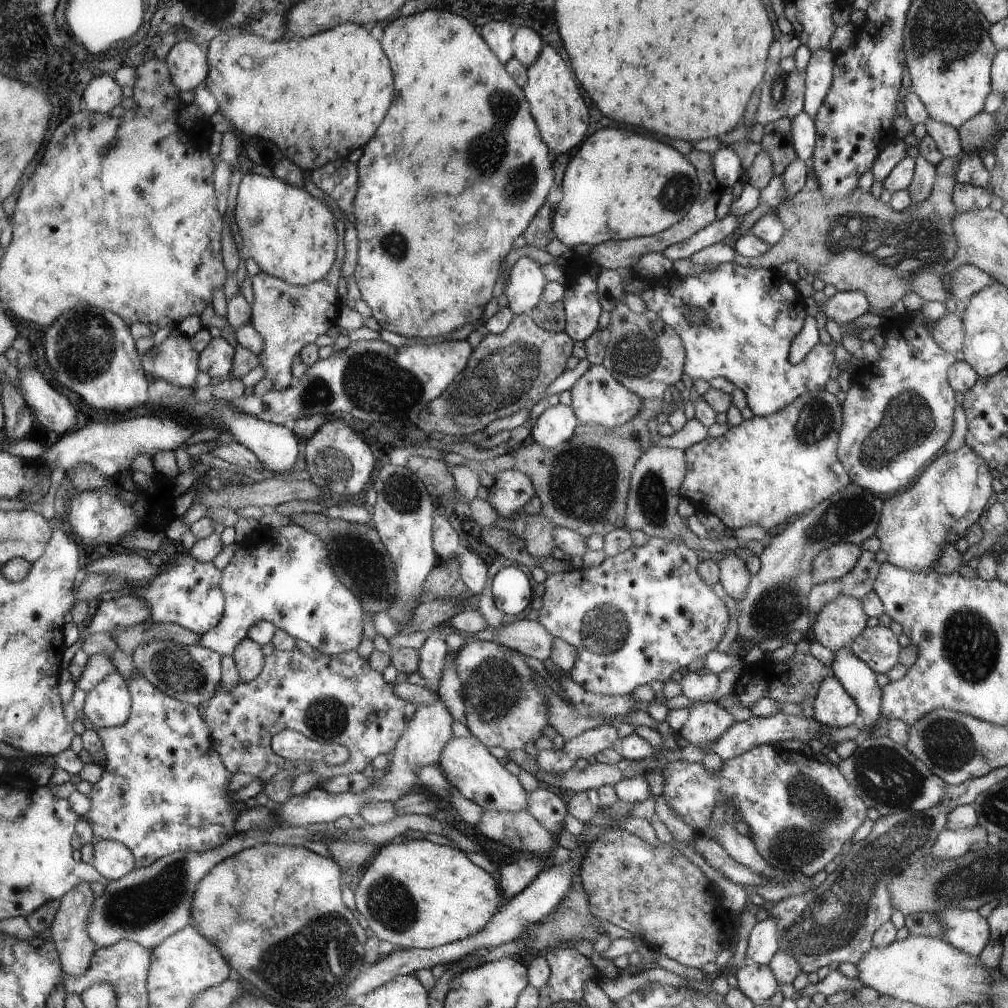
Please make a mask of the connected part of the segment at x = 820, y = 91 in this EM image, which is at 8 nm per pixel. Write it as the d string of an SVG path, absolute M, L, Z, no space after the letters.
M816 50L811 52L811 58L804 71L805 73L805 96L803 111L814 118L824 104L831 90L835 77L835 56L828 50Z

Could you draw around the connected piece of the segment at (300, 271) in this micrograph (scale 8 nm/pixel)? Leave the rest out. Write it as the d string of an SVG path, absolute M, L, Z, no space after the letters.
M253 172L245 174L239 184L234 216L231 217L245 255L252 258L264 274L292 286L308 286L322 280L336 260L335 215L305 188L290 186L276 177Z

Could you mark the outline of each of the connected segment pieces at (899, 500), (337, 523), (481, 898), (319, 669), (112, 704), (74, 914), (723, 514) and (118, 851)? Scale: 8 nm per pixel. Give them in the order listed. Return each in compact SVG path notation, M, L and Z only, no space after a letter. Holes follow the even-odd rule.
M966 444L955 452L940 454L928 465L924 474L920 475L920 480L916 481L911 489L883 499L882 514L875 535L880 539L881 549L888 556L887 562L906 568L906 570L912 570L912 572L934 568L944 548L956 545L960 538L965 538L966 530L978 522L980 516L984 514L988 500L993 493L992 480L990 466Z
M320 513L292 514L291 518L294 525L300 525L304 530L320 536L336 578L340 579L342 586L350 588L358 596L369 615L387 611L392 606L398 586L395 567L379 531L372 524L333 519Z
M406 840L380 847L370 866L363 870L355 891L358 914L368 920L370 930L380 940L388 940L396 949L431 949L460 942L488 926L504 904L496 882L468 860L465 852L428 840Z
M275 649L272 654L265 657L265 663L260 674L252 682L240 682L236 690L224 692L216 689L210 700L204 700L202 708L204 722L208 724L208 730L212 732L212 748L223 761L223 765L234 775L236 772L251 774L258 778L264 789L267 783L276 779L280 770L290 770L293 777L300 773L316 772L324 780L362 773L378 754L388 754L394 750L394 746L403 737L404 730L408 728L408 722L418 710L418 704L400 700L392 692L394 684L388 684L378 672L374 672L368 664L368 660L360 658L356 650L340 654L324 654L318 650L312 653L302 653L298 649L279 651ZM282 730L293 730L304 734L310 740L320 743L338 743L350 750L348 762L336 766L324 764L324 762L303 762L298 760L286 760L278 756L272 750L270 743L272 738Z
M118 671L110 674L94 690L87 692L83 707L86 720L98 729L122 726L131 716L132 696Z
M80 882L78 886L74 886L70 892L66 892L62 896L60 907L51 930L49 930L52 942L55 943L56 950L59 953L61 967L67 977L80 978L88 970L91 958L97 950L94 940L88 936L88 930L86 930L86 920L90 916L90 908L92 908L92 902L96 898L96 894L91 889L91 884L92 882Z
M819 390L808 394L803 394L802 397L796 398L786 408L779 410L774 414L759 417L754 415L751 419L743 420L738 426L730 427L729 430L722 436L713 438L708 435L704 440L693 444L686 449L687 454L687 474L683 478L682 492L684 498L691 501L696 508L707 511L710 514L718 516L724 523L726 528L730 530L738 530L745 526L760 526L768 532L774 524L782 524L784 520L788 520L790 516L798 516L800 512L808 512L814 506L818 506L820 502L830 498L832 494L839 493L850 484L851 477L848 474L847 467L839 459L839 433L843 428L843 404L835 394L827 391Z
M108 839L100 840L94 846L91 865L104 878L112 881L124 878L138 866L135 862L135 855L128 850L127 846Z

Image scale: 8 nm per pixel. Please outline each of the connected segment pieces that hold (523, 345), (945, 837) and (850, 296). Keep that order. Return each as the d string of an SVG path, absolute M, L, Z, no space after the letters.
M527 313L513 316L512 322L502 334L486 332L480 343L472 350L467 368L450 382L450 386L440 394L440 397L432 399L428 406L419 412L414 424L426 433L440 432L450 436L460 436L482 431L491 422L508 418L522 408L530 412L539 401L546 398L548 384L566 370L566 362L573 355L574 343L574 339L565 330L548 332L543 327L536 326Z
M984 828L944 829L932 845L931 856L934 860L948 860L964 856L973 844L985 844L988 834Z
M854 290L838 291L822 304L820 311L825 314L827 320L847 328L858 316L867 316L870 308L868 296L860 290Z

